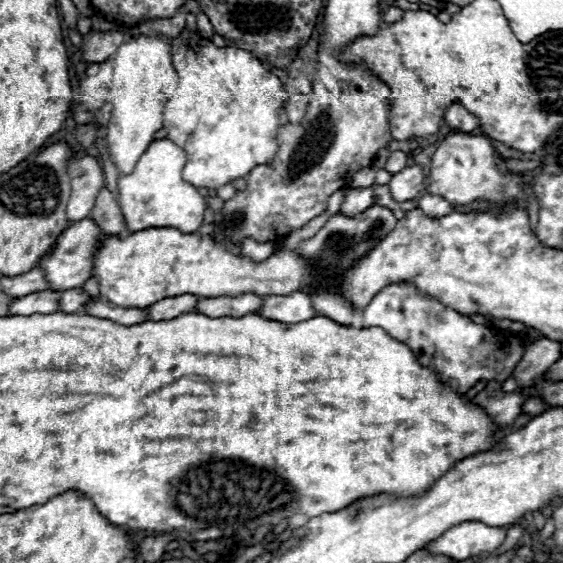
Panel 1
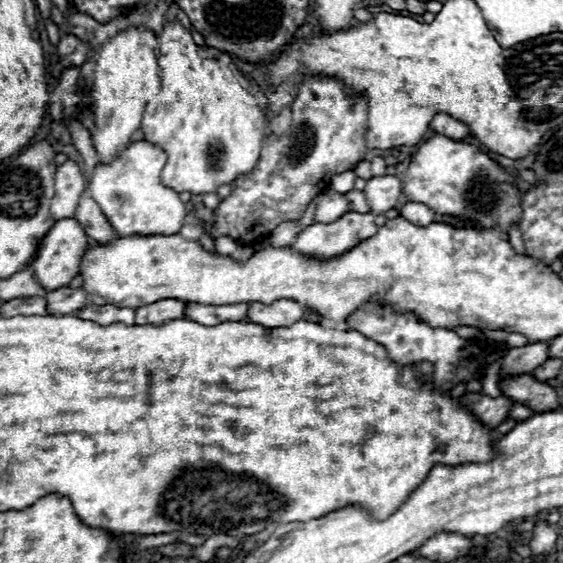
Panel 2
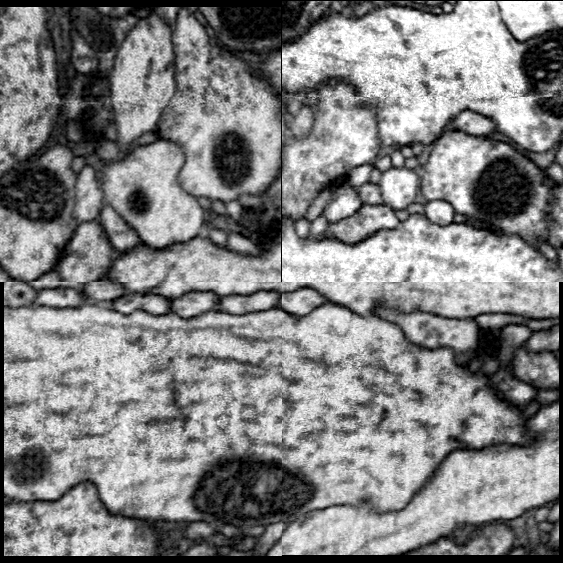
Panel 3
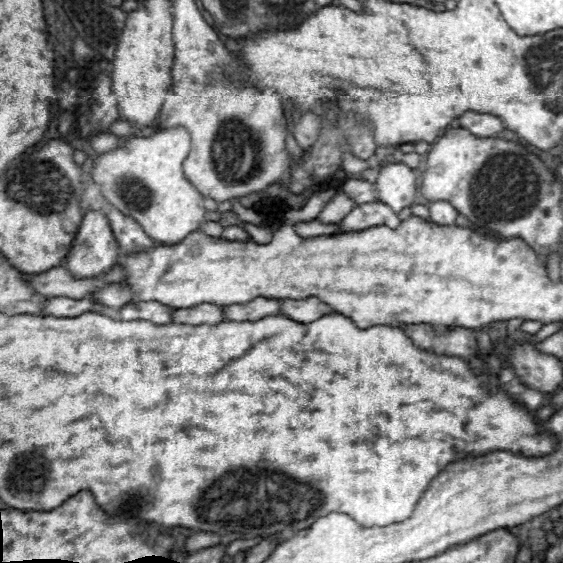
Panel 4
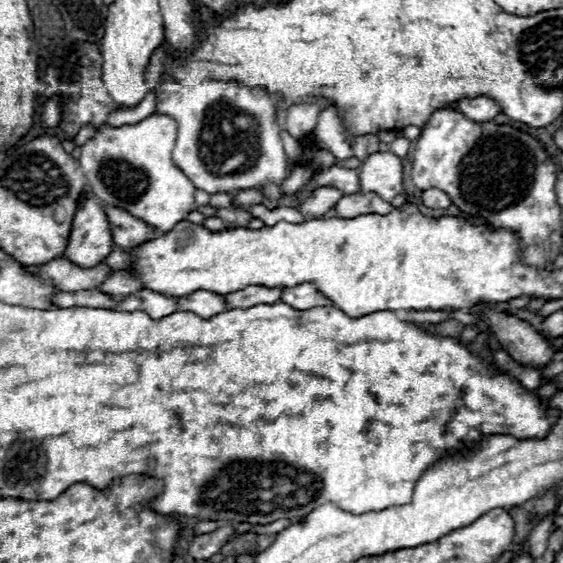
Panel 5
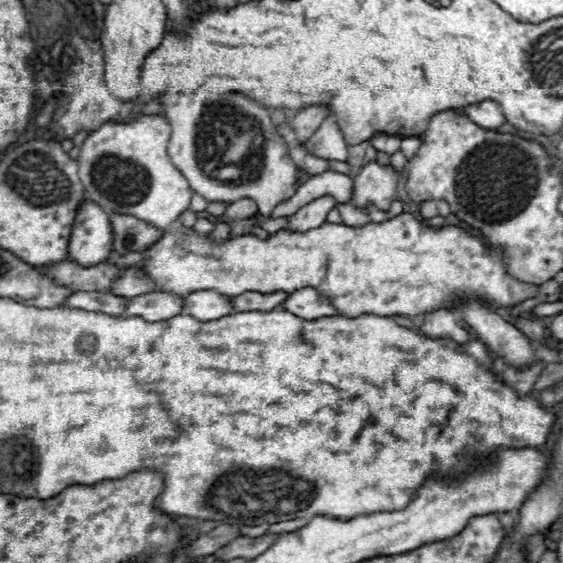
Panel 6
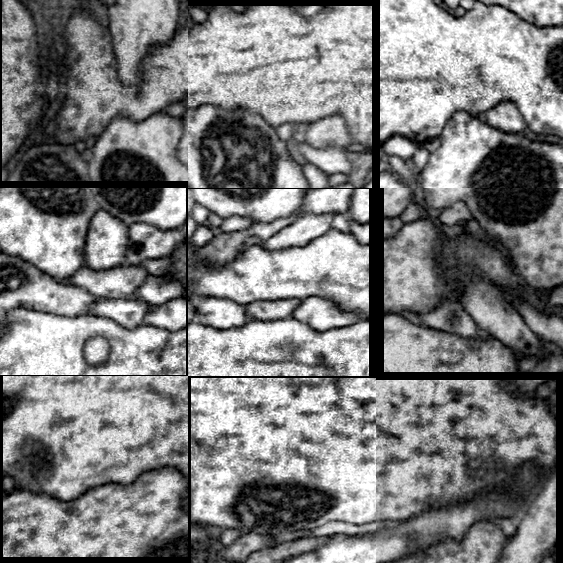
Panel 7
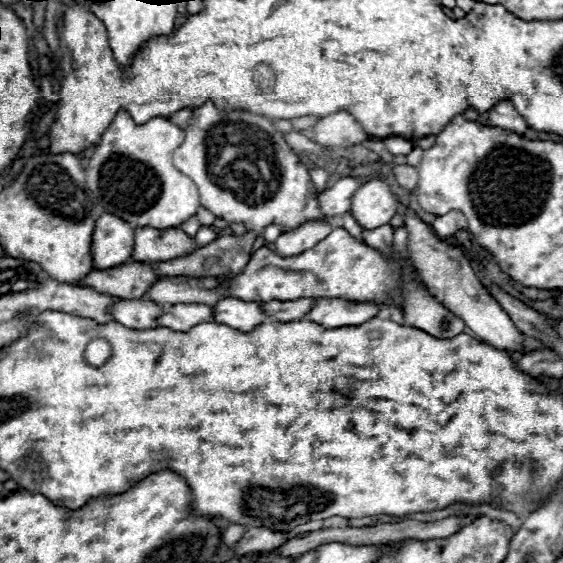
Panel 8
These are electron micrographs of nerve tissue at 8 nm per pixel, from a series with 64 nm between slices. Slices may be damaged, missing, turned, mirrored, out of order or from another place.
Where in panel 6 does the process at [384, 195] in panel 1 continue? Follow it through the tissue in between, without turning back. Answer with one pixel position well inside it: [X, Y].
[339, 186]

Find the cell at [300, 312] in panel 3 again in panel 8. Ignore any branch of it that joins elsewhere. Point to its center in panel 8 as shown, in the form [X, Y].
[332, 314]

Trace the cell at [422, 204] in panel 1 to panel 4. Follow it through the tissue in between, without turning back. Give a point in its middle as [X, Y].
[443, 213]

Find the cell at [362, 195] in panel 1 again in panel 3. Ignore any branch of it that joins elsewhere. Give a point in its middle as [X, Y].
[346, 203]

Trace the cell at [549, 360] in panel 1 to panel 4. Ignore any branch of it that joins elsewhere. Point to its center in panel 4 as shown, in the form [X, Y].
[561, 344]

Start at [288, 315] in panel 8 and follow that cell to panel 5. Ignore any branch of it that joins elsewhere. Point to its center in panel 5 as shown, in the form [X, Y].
[247, 298]

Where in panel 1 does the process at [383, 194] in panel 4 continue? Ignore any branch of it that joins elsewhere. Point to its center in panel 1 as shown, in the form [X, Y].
[405, 186]

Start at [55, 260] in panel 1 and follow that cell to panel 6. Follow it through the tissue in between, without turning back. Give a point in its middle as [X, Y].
[92, 244]

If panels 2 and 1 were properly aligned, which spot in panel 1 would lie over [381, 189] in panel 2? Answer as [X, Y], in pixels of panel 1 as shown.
[401, 184]

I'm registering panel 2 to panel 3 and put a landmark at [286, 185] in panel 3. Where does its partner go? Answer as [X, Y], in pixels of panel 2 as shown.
[267, 188]

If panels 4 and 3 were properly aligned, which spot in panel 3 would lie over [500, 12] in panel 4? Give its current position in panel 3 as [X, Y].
[499, 13]

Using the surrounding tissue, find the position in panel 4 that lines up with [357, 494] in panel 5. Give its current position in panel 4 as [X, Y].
[361, 508]

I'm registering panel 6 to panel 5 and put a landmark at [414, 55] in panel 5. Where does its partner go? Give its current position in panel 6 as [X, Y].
[415, 63]

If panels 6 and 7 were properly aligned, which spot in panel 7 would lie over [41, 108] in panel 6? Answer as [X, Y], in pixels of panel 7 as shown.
[54, 109]

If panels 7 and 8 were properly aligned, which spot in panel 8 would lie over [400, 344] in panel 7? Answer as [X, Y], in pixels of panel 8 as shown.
[392, 348]

